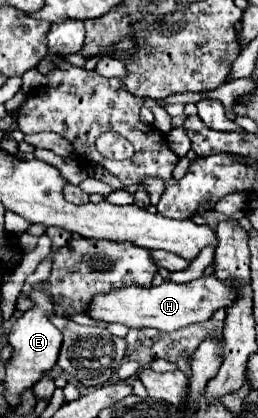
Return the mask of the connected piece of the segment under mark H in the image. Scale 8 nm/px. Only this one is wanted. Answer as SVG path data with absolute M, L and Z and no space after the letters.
M215 274L201 276L187 284L163 282L161 286L149 286L149 288L127 286L127 288L119 288L115 292L95 296L95 300L91 300L91 304L87 308L87 314L93 320L119 322L119 324L125 324L127 328L137 328L137 330L157 328L163 332L173 332L173 330L185 328L189 324L199 324L199 322L209 320L215 310L227 308L229 304L233 304L237 292L239 292L237 284L221 282L221 280L217 280Z

